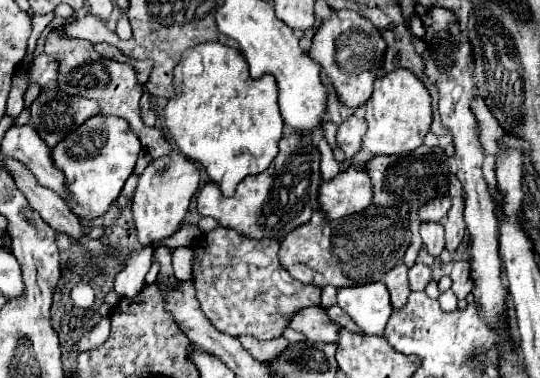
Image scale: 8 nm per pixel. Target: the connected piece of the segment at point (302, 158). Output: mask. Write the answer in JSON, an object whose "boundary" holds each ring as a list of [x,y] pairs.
{"boundary":[[[291,131],[281,137],[279,153],[267,171],[243,179],[233,197],[223,197],[215,183],[207,183],[197,197],[197,209],[201,215],[215,217],[223,227],[231,227],[247,237],[275,237],[281,241],[287,231],[307,223],[317,207],[317,187],[321,183],[319,161],[321,155],[313,143],[313,135],[303,137]]]}

